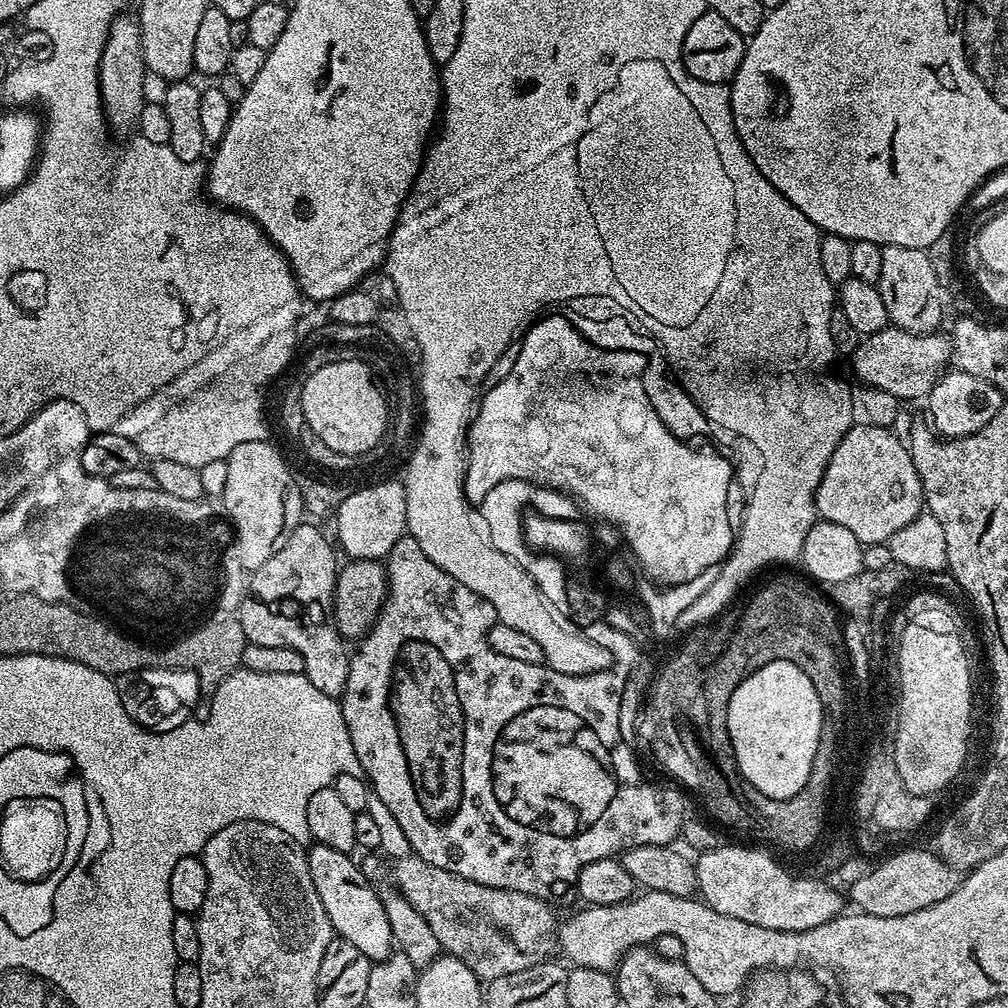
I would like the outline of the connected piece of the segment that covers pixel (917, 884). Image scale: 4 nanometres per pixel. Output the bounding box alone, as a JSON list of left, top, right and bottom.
[850,848,958,918]

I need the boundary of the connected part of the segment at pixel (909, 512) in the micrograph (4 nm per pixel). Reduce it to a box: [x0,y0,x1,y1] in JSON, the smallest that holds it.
[816,422,925,546]

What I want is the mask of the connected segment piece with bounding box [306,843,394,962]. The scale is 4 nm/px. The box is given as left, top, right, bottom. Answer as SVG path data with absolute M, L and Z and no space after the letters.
M313 843L307 849L310 878L314 878L314 890L322 898L326 909L326 918L330 918L333 933L339 939L352 943L357 950L362 950L366 958L373 962L385 960L394 951L394 941L390 930L390 920L380 901L379 891L373 881L366 879L359 863L347 852L330 850L330 846Z

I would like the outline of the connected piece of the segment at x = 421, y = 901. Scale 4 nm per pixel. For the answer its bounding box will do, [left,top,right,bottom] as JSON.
[391,854,558,982]

